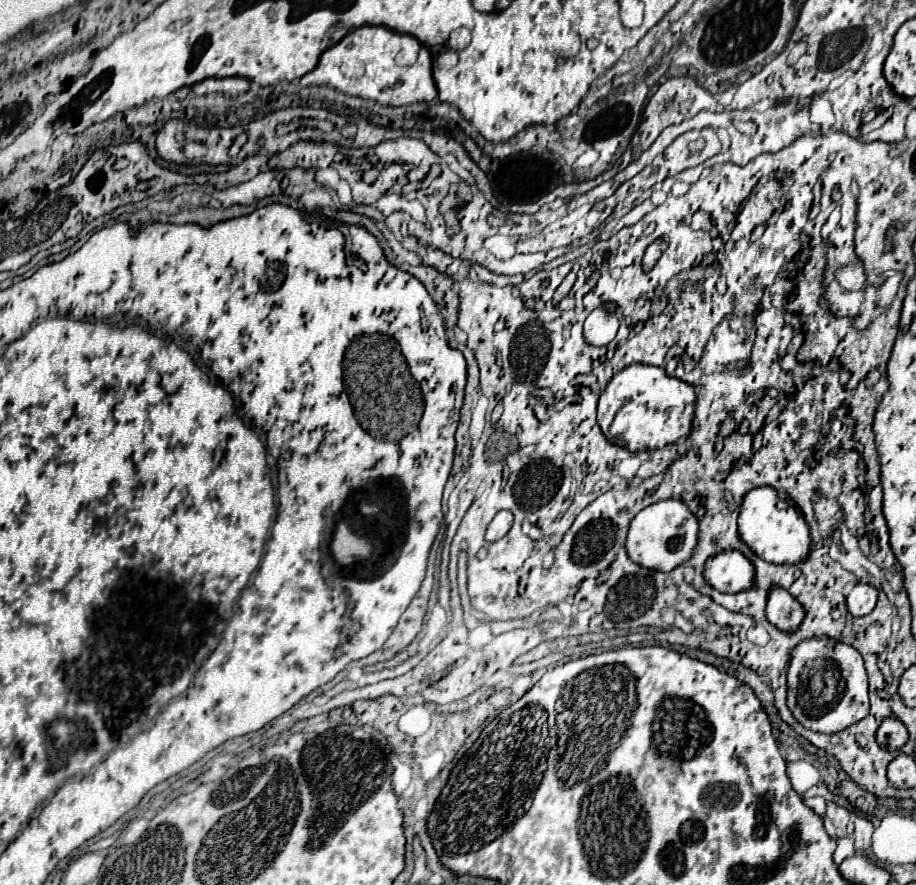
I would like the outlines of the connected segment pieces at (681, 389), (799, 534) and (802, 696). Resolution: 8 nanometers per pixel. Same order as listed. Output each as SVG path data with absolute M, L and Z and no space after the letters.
M629 365L621 369L601 391L597 403L597 425L607 441L625 447L631 453L661 449L691 433L695 409L695 391L687 383L665 375L661 367Z
M769 485L755 487L745 493L741 513L737 519L737 529L743 543L757 557L769 563L799 563L809 553L811 539L809 539L809 527L805 523L805 517L795 505L783 509L779 505L779 493Z
M811 637L791 651L787 665L787 705L793 717L811 731L837 733L869 713L867 673L861 653L843 641Z

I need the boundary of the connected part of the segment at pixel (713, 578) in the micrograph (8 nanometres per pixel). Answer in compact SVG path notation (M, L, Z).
M727 549L705 561L703 577L721 593L737 593L753 583L753 565L741 551Z

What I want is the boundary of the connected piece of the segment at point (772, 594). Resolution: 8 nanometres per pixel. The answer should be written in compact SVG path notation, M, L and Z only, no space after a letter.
M771 587L767 593L765 615L781 631L793 631L793 627L801 623L801 615L805 615L805 611L787 589Z

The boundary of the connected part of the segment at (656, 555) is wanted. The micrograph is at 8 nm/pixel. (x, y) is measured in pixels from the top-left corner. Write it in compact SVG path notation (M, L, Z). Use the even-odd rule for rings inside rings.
M665 499L657 501L643 511L639 511L629 525L625 549L633 563L655 569L655 571L673 571L677 565L687 561L693 555L693 549L697 545L697 519L687 509L683 501L677 499ZM677 541L681 541L681 547L677 549Z

